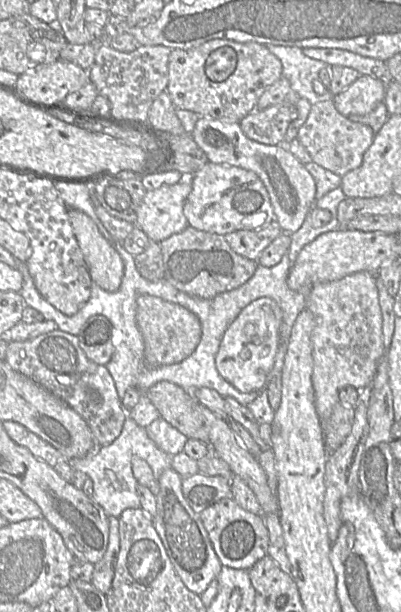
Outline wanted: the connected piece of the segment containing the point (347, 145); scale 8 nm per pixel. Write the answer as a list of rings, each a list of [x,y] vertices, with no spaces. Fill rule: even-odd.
[[[331,98],[312,105],[307,120],[297,134],[297,139],[306,148],[313,162],[340,176],[361,164],[374,137],[371,127],[342,115]]]

